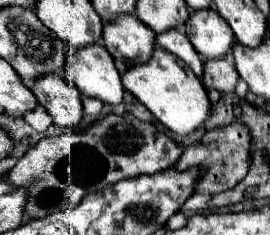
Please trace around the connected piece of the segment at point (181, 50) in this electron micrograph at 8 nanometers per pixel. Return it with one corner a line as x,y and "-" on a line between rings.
180,30
164,32
164,36
156,36
156,44
160,48
164,48
166,52
174,54
176,58
180,58
198,78
202,78
204,62
200,60
200,54
192,48
192,44
190,44
190,40
186,38
184,32
180,32

